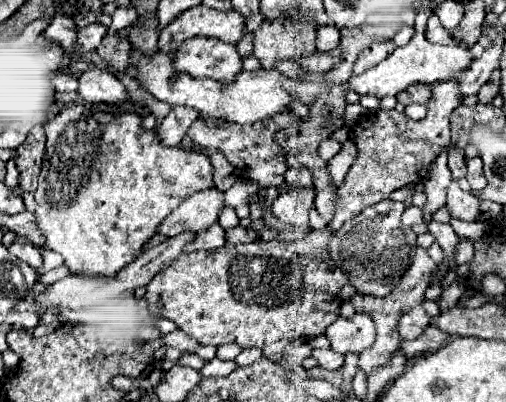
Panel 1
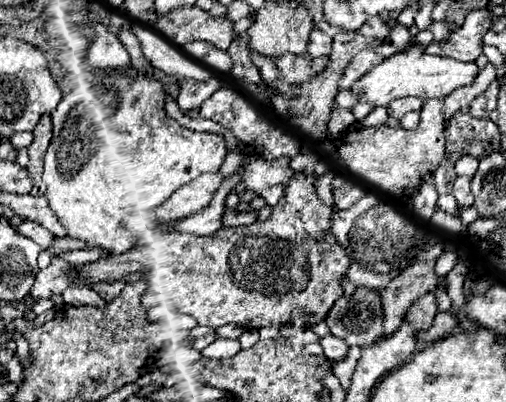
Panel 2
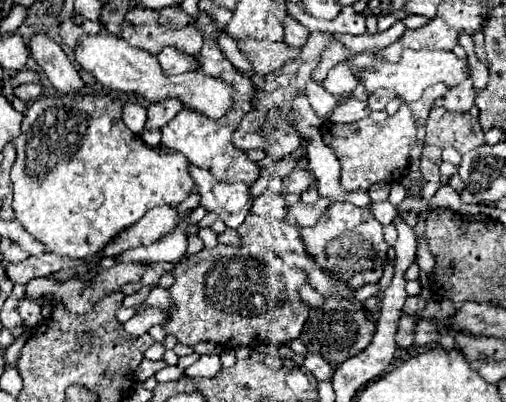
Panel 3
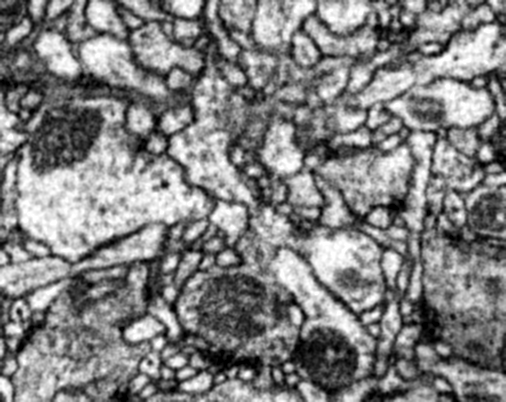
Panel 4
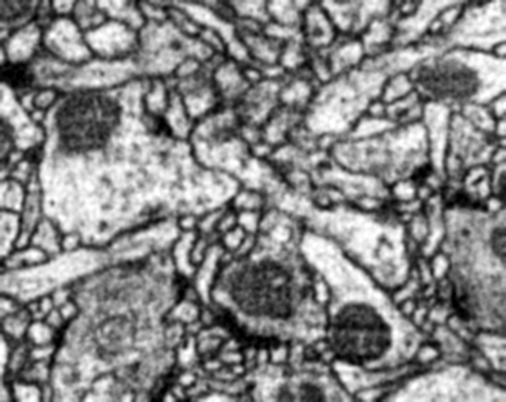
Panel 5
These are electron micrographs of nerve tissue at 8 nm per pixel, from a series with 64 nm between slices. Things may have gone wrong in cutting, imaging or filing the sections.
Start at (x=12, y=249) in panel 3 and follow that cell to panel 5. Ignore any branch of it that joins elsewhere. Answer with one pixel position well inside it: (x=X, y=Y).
(x=46, y=236)

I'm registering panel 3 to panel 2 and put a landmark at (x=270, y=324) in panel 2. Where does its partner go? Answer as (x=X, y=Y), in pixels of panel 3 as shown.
(x=247, y=342)

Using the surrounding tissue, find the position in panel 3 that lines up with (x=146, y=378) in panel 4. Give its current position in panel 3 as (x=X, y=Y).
(x=156, y=367)

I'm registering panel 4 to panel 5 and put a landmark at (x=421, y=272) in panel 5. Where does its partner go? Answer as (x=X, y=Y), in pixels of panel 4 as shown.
(x=393, y=299)

